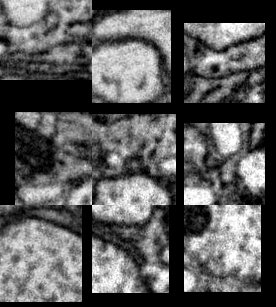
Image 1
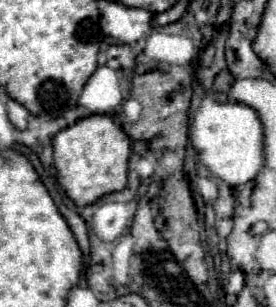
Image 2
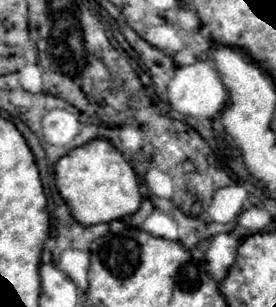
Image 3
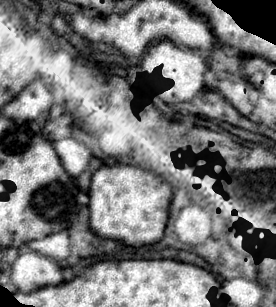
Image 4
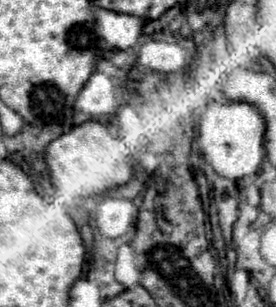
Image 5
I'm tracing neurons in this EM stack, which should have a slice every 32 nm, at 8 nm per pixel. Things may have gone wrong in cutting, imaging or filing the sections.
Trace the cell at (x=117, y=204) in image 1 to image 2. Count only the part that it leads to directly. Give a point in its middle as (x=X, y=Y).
(x=91, y=159)

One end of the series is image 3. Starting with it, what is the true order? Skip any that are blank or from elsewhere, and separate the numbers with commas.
3, 4, 5, 1, 2

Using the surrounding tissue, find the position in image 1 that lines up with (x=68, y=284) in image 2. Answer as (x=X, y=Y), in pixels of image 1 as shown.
(x=4, y=232)

